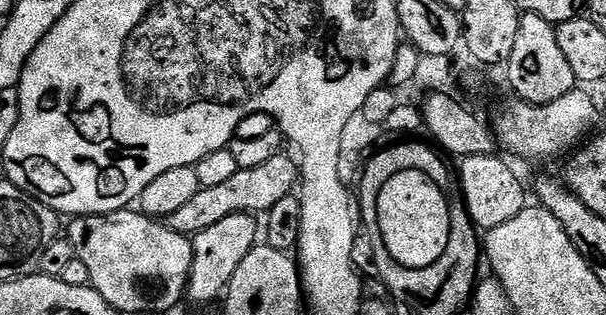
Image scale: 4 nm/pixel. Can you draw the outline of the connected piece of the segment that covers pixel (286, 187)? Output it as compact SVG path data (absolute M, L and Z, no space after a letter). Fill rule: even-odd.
M286 153L274 154L265 164L257 164L257 168L245 168L239 170L225 184L214 188L200 188L197 196L192 196L178 212L173 212L165 220L165 224L173 232L194 236L205 232L205 228L213 228L213 224L221 224L225 216L234 214L250 214L252 216L266 215L273 204L285 200L296 189L295 170L297 174L297 162L294 157L286 158Z

